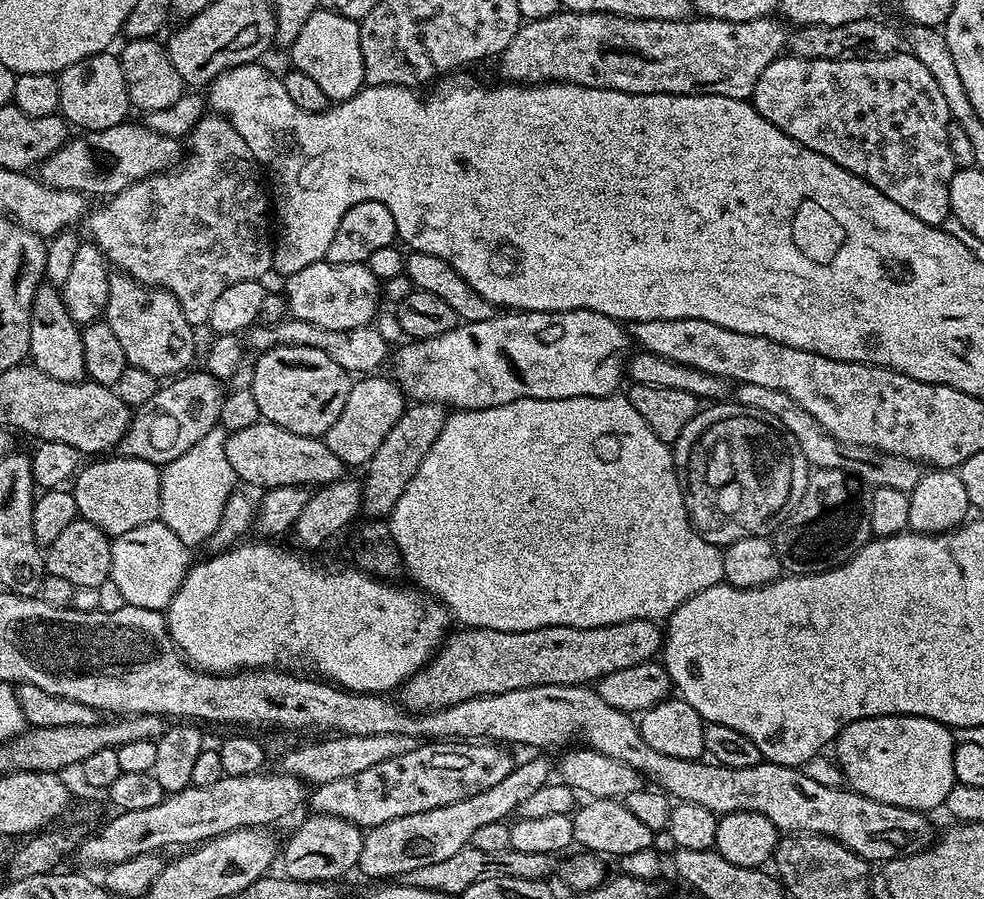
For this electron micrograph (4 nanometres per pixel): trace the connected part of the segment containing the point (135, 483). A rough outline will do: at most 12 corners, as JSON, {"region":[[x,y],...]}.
{"region":[[119,454],[85,463],[77,513],[109,538],[160,515],[161,469]]}

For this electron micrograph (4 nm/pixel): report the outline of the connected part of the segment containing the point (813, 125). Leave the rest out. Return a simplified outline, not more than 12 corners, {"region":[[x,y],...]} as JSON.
{"region":[[782,54],[750,102],[927,224],[946,99],[911,54]]}

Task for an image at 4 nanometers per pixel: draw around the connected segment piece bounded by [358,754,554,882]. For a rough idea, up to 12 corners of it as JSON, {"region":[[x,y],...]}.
{"region":[[536,754],[498,786],[367,829],[359,871],[376,882],[434,866],[507,821],[549,783]]}

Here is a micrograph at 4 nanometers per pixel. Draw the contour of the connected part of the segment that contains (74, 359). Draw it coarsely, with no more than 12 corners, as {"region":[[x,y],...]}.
{"region":[[57,285],[30,310],[31,363],[62,382],[85,379],[81,325]]}

